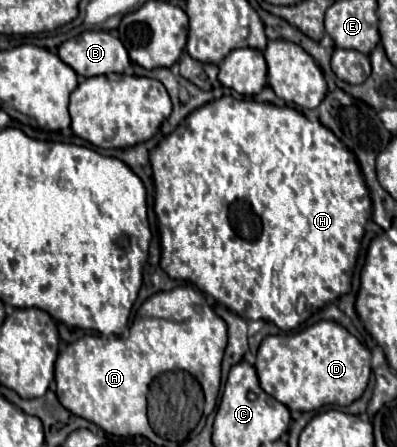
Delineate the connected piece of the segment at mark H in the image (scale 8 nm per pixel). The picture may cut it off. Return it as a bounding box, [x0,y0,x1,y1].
[150,96,372,330]

